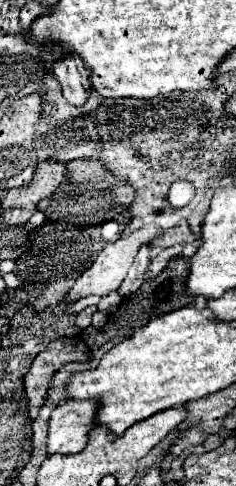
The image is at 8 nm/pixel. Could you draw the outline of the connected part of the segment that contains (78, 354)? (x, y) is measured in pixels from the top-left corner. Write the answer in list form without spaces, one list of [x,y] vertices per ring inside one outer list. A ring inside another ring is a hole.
[[[70,336],[50,342],[48,348],[34,358],[28,374],[24,376],[24,398],[28,402],[26,412],[30,420],[34,420],[34,416],[38,414],[52,374],[66,362],[88,360],[88,354],[90,350],[84,344],[84,340],[80,336]]]

